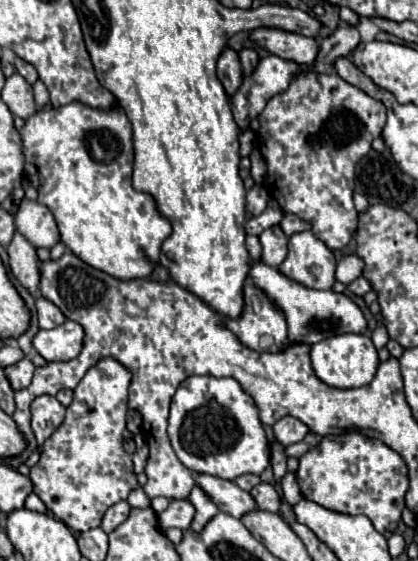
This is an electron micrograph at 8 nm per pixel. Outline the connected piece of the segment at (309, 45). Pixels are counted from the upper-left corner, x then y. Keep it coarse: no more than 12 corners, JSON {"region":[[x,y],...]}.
{"region":[[282,29],[252,31],[250,37],[282,59],[312,67],[316,39]]}

